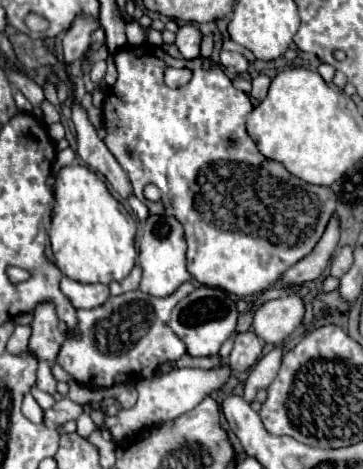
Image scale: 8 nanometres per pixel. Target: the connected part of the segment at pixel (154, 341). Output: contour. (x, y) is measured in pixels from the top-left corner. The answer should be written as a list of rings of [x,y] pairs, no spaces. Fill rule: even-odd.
[[[192,282],[182,284],[174,294],[170,294],[166,298],[154,298],[150,294],[142,294],[140,290],[134,290],[134,292],[126,292],[126,294],[120,294],[120,296],[110,296],[102,306],[98,306],[94,310],[78,310],[78,324],[76,324],[76,328],[72,328],[66,334],[64,344],[60,346],[56,362],[78,384],[82,384],[86,388],[92,388],[92,390],[96,390],[96,388],[110,388],[114,384],[138,384],[142,378],[154,376],[156,370],[164,362],[178,360],[186,352],[184,342],[168,328],[168,320],[170,320],[172,308],[186,294],[190,294],[192,290],[194,290]]]

